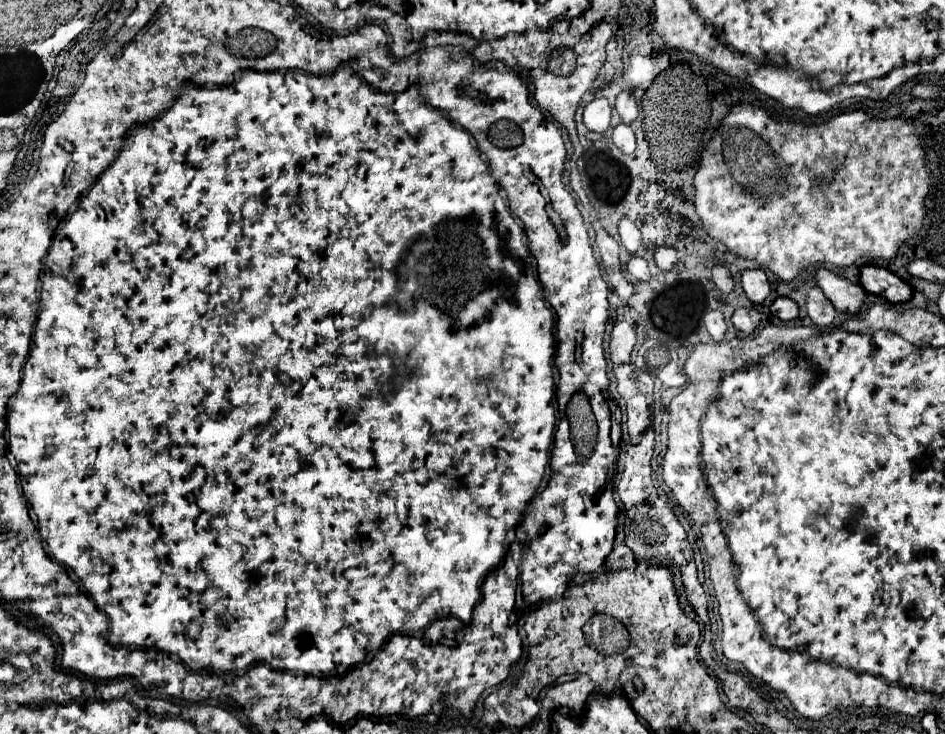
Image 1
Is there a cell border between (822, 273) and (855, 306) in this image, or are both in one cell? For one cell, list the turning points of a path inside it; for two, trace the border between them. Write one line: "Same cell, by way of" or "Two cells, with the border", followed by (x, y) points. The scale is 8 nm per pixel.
Same cell, by way of (837, 291)

